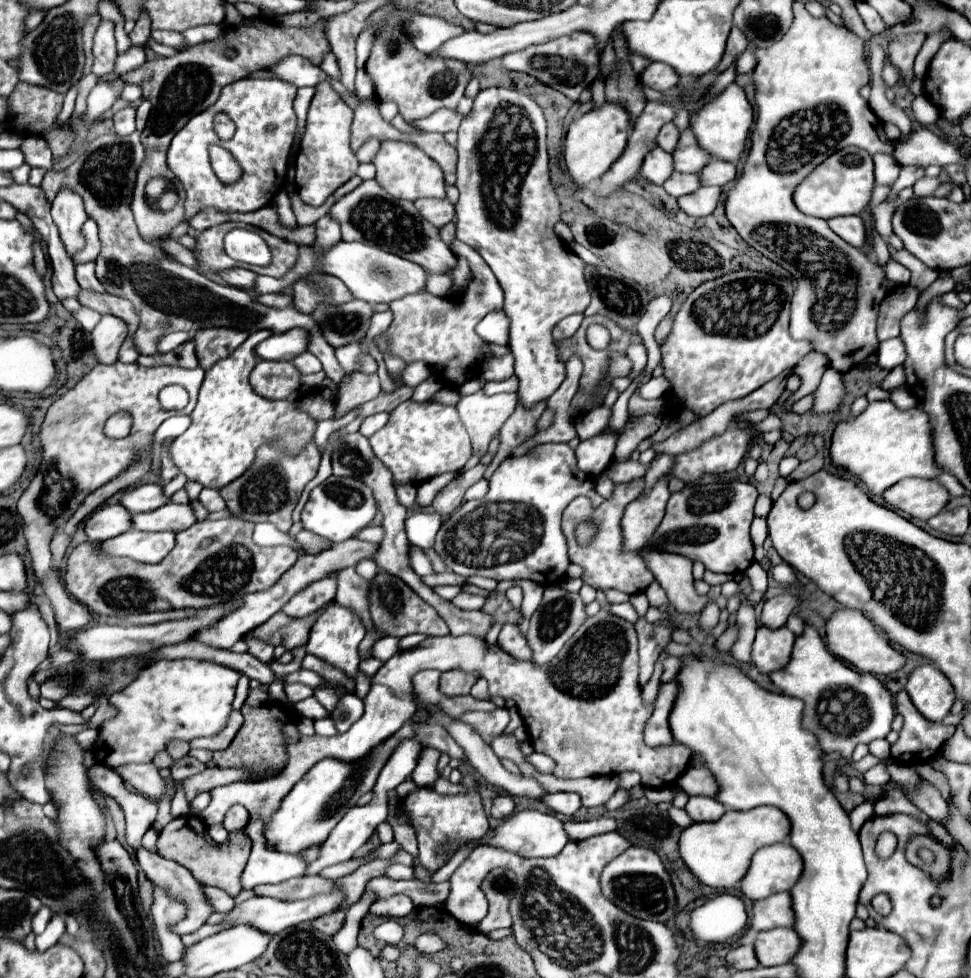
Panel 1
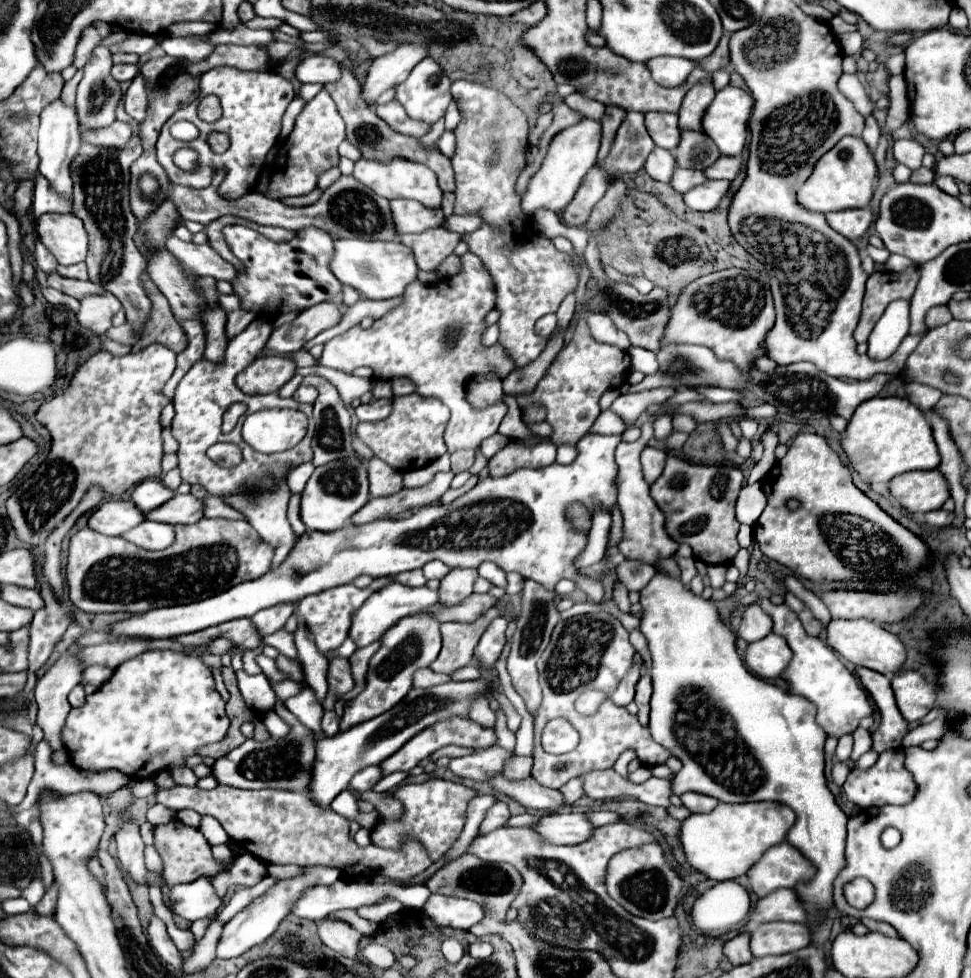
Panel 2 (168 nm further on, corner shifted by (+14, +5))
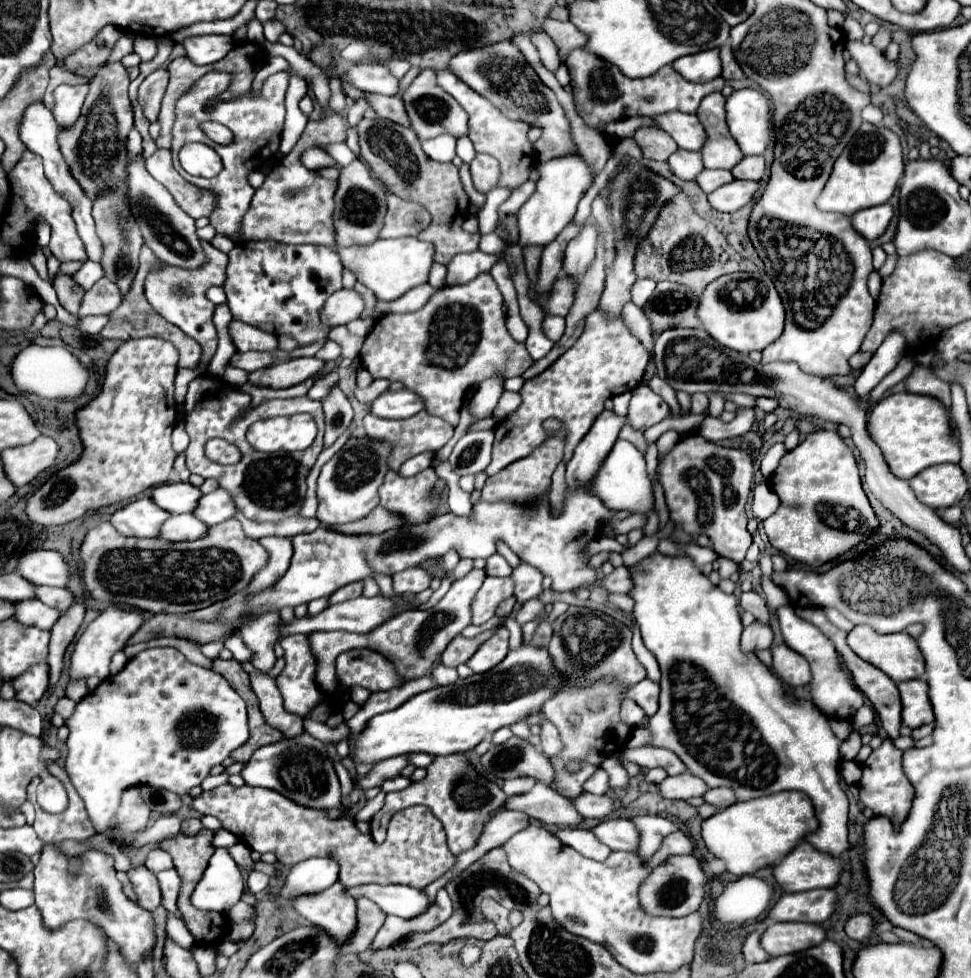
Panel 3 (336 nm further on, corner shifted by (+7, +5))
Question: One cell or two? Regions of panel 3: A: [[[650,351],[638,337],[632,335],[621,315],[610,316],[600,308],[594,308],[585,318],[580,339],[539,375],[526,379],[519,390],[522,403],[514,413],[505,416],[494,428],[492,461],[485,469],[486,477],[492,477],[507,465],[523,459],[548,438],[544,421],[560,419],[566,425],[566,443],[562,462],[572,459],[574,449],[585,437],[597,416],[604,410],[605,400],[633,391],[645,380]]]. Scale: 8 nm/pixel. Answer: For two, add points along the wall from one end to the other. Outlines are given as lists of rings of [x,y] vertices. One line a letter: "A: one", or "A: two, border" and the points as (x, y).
A: one

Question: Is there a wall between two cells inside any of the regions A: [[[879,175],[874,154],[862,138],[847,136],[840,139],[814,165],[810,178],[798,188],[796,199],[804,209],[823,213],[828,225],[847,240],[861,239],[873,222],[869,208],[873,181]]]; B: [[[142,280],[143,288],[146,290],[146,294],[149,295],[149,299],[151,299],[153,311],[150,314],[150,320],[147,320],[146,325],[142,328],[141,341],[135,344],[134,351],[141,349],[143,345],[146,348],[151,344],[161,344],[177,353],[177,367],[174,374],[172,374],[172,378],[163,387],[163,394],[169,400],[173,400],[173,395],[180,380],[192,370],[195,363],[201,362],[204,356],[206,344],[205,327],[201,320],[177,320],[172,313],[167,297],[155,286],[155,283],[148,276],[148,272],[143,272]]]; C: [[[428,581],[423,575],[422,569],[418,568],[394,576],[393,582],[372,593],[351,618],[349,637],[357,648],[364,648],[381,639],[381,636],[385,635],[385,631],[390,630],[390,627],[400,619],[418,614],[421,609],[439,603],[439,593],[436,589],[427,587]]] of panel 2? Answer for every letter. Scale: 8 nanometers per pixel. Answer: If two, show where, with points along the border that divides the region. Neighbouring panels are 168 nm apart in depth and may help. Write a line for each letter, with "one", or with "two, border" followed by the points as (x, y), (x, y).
A: two, border (868, 206), (833, 210), (824, 214)
B: two, border (179, 320), (179, 325), (186, 336), (186, 345), (177, 354)
C: two, border (393, 582), (402, 582), (410, 586), (426, 585)

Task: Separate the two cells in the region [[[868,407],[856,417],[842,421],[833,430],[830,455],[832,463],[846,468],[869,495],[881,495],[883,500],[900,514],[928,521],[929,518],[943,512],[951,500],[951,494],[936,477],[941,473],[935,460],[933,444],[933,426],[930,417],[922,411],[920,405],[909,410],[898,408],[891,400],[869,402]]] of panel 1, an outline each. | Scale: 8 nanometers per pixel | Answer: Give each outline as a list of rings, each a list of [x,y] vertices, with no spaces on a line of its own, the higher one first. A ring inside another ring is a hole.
[[[889,399],[870,401],[867,406],[862,414],[840,422],[833,430],[829,450],[832,463],[846,468],[870,496],[883,494],[904,478],[936,479],[941,468],[935,460],[933,426],[920,405],[902,410]]]
[[[904,478],[881,494],[883,500],[900,514],[928,521],[943,512],[951,494],[937,479]]]

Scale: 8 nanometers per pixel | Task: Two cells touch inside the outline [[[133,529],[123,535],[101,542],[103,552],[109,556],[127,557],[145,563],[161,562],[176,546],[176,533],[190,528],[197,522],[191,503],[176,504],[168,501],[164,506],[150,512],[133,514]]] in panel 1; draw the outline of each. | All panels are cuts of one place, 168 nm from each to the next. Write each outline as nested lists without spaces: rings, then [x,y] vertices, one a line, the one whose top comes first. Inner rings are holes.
[[[168,501],[164,506],[150,512],[133,514],[133,529],[147,532],[182,532],[197,522],[191,503],[176,504]]]
[[[131,529],[123,535],[101,542],[109,556],[127,557],[145,563],[161,562],[176,546],[176,533],[147,532]]]

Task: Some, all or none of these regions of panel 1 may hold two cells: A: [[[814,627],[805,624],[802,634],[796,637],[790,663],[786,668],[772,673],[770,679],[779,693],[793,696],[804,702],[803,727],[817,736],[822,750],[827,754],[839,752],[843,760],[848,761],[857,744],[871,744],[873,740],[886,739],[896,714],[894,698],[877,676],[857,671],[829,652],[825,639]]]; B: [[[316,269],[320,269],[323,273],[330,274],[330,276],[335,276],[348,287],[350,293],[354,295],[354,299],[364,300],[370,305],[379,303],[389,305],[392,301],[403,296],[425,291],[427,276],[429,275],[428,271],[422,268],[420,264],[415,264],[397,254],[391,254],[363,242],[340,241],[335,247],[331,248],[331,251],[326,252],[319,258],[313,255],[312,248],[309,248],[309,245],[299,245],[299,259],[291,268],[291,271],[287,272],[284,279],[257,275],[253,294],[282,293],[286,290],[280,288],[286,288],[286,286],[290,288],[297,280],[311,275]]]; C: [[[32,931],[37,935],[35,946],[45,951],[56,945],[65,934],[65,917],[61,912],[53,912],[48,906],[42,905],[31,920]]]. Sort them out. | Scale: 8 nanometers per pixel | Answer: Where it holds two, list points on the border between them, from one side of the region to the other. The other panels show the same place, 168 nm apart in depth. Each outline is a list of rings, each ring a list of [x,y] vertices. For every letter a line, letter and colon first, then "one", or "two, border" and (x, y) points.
A: one
B: one
C: two, border (53, 912), (43, 930), (37, 935)

